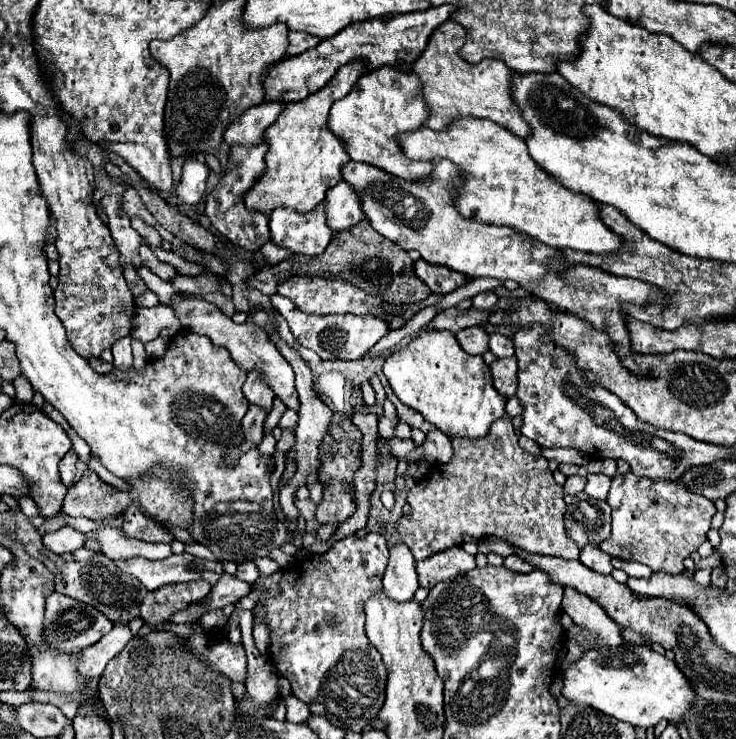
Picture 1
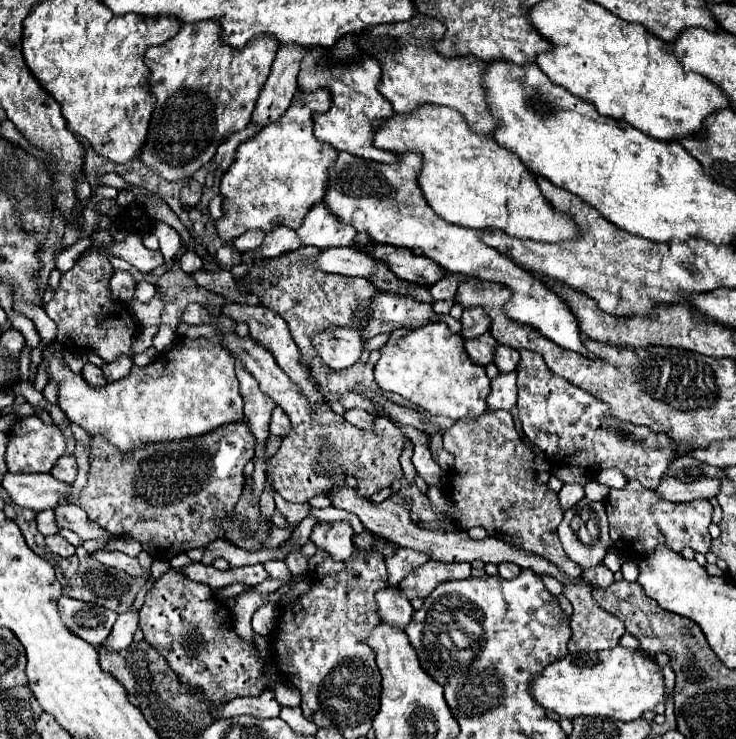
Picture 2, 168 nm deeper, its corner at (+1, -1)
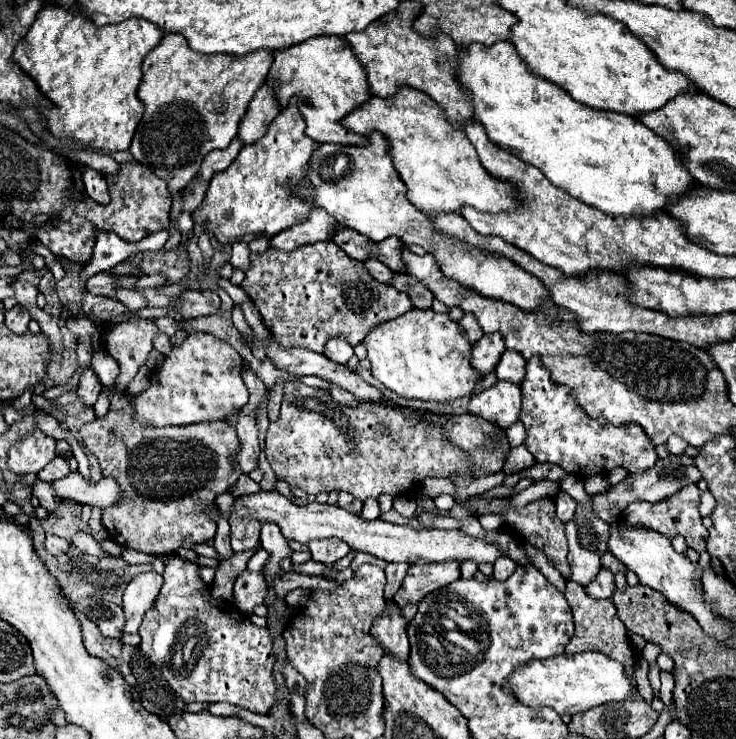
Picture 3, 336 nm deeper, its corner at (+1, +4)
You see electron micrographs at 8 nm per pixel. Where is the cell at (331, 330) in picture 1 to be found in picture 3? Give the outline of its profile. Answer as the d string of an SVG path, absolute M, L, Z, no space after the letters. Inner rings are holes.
M336 336L336 338L330 338L326 348L324 348L324 356L338 362L338 364L346 364L354 354L354 348L348 344L346 338L342 336Z

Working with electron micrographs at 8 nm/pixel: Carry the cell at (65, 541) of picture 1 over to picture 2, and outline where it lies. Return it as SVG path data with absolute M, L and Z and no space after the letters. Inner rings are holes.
M50 535L50 537L46 537L46 545L48 545L56 555L60 555L60 557L70 557L70 555L74 555L74 547L72 547L64 537L60 537L60 535Z

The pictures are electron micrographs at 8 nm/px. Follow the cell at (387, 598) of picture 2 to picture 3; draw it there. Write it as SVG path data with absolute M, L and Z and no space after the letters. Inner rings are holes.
M390 600L390 602L386 602L384 610L374 618L370 632L386 652L390 652L398 658L408 658L406 626L408 626L408 622L402 616L400 606L394 604L394 600Z

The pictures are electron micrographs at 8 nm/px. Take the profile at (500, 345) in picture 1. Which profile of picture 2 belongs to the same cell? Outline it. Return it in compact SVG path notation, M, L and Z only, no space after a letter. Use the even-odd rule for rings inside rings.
M498 345L494 355L494 365L500 369L500 373L516 371L518 361L520 361L520 353L516 349L506 349L504 345Z

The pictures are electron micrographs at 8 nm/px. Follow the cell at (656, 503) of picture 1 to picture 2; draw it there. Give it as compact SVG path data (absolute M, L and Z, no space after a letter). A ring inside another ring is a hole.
M628 481L628 485L620 491L610 489L606 511L610 521L612 547L620 553L644 557L646 553L652 553L652 549L660 543L678 553L684 547L692 547L696 553L706 555L710 549L708 525L712 523L712 505L706 499L698 499L692 503L664 503L654 491L644 489L638 481Z

